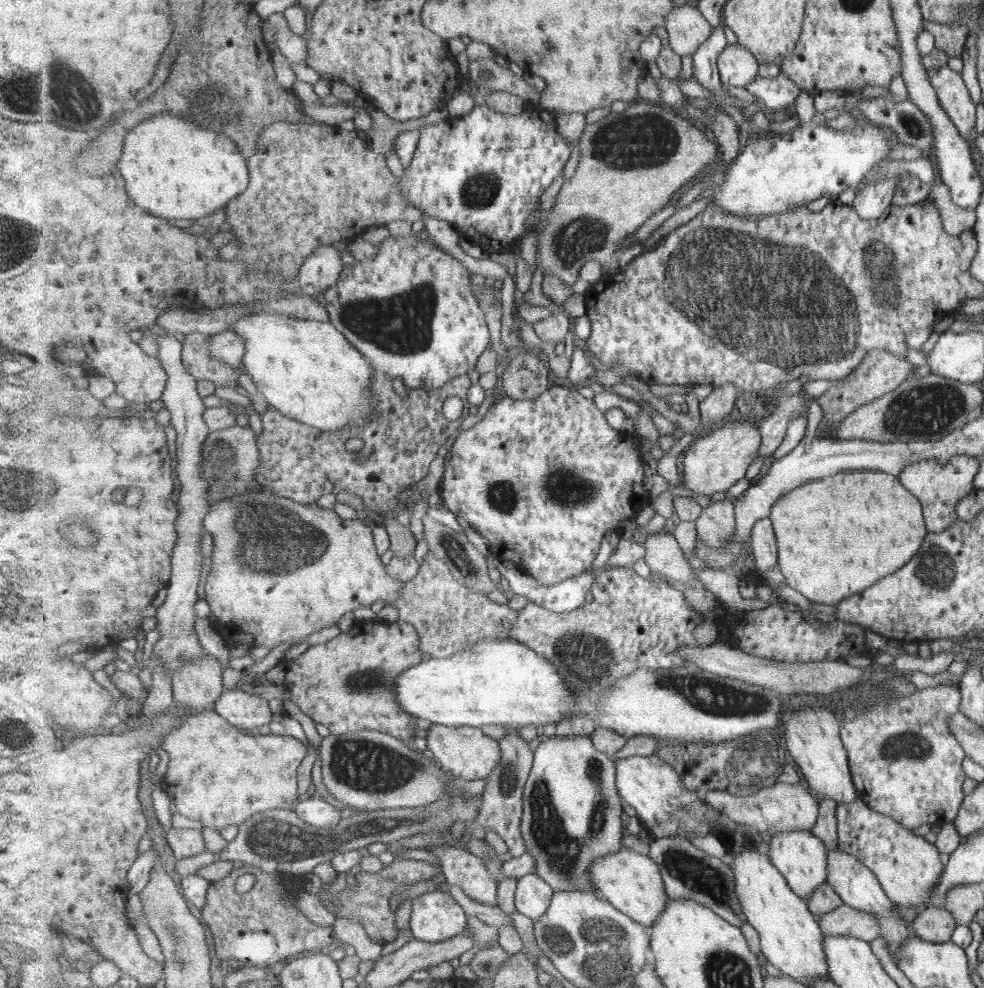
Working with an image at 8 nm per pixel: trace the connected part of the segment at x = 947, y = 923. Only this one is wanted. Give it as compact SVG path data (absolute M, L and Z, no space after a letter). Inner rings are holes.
M945 894L931 897L928 906L910 924L913 935L934 943L951 940L958 926L951 911L946 910L946 897Z

